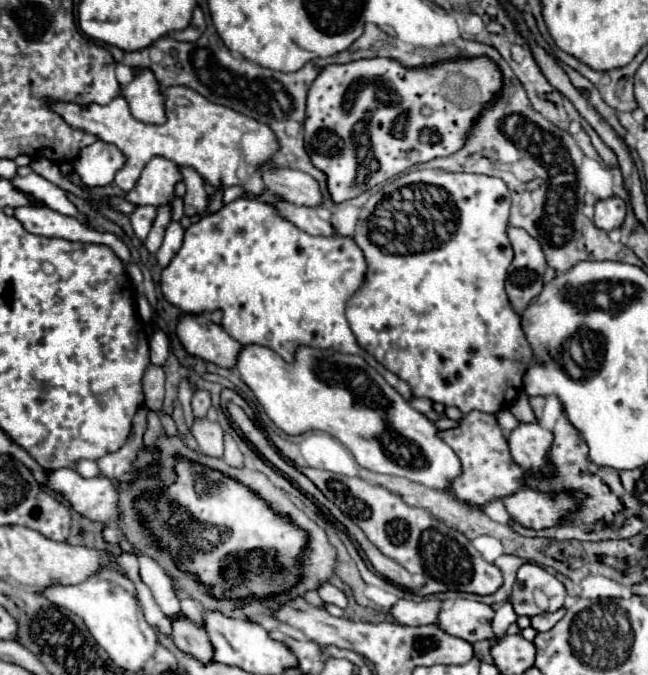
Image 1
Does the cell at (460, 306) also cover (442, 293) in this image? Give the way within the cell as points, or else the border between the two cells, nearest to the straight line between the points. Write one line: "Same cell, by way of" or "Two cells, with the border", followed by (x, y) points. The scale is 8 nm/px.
Same cell, by way of (454, 296)

